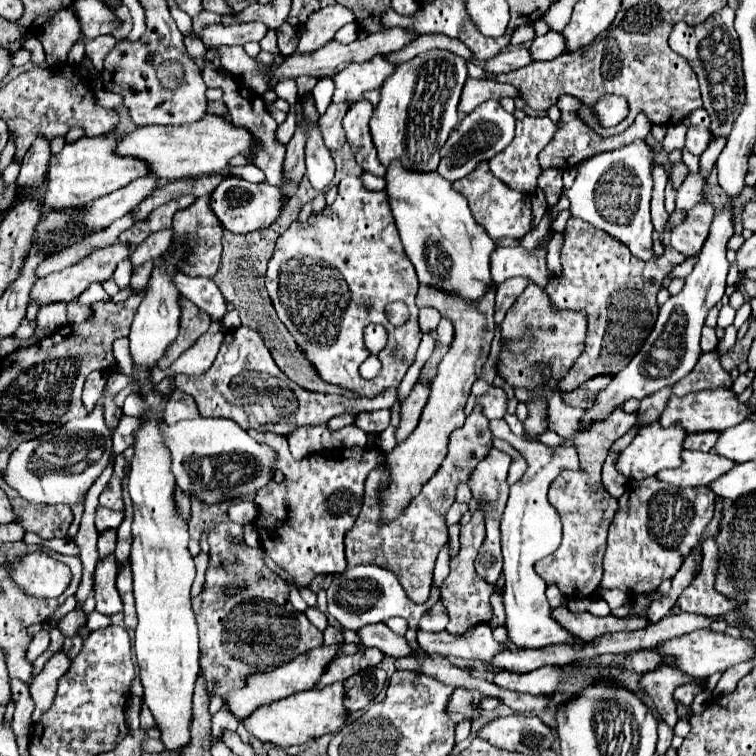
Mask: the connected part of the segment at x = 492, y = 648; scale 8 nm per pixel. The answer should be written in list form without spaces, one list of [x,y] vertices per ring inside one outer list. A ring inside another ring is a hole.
[[[481,624],[475,626],[473,630],[461,634],[461,636],[453,636],[449,632],[439,632],[439,634],[429,634],[429,632],[417,632],[417,642],[419,646],[433,654],[443,654],[443,656],[459,656],[465,660],[493,660],[495,656],[499,656],[501,652],[511,648],[511,640],[507,640],[505,644],[497,642],[493,638],[493,626],[489,624]]]

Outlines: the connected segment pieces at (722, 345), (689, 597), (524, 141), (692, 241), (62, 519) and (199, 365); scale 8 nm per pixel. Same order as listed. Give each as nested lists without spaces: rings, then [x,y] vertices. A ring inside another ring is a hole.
[[[735,326],[725,328],[725,334],[723,334],[723,338],[719,340],[719,344],[717,344],[717,354],[719,354],[719,356],[727,354],[727,352],[735,346],[735,342],[737,342],[737,328],[735,328]]]
[[[709,536],[701,544],[703,548],[703,564],[697,578],[685,588],[677,603],[682,611],[695,614],[727,614],[733,608],[741,606],[741,602],[727,598],[725,594],[715,590],[715,578],[719,568],[719,548],[715,544],[715,536]]]
[[[527,116],[527,118],[519,120],[513,142],[503,152],[499,152],[491,158],[493,176],[499,178],[509,188],[519,190],[521,194],[533,194],[537,190],[537,178],[541,176],[541,164],[537,160],[537,154],[549,144],[549,140],[555,136],[559,126],[561,126],[561,122],[553,122],[549,116],[541,116],[541,118]]]
[[[699,202],[693,210],[687,212],[687,218],[671,230],[671,246],[685,256],[698,254],[713,222],[713,206]]]
[[[19,494],[17,498],[19,498],[19,524],[23,526],[23,530],[35,530],[43,540],[67,538],[69,526],[73,522],[73,514],[69,506],[65,504],[57,504],[57,506],[35,504],[33,506],[31,502],[23,500]],[[23,504],[27,508],[21,508]]]
[[[213,322],[211,328],[177,358],[177,362],[169,368],[169,374],[173,376],[175,374],[187,374],[187,376],[205,374],[217,358],[219,346],[225,340],[225,332],[227,332],[227,326],[223,322]]]

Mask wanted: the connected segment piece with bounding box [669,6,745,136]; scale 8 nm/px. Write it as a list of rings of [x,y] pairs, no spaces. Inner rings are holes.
[[[725,6],[709,20],[699,26],[677,24],[669,36],[669,44],[673,50],[681,52],[691,68],[695,70],[699,84],[703,106],[711,114],[711,134],[713,136],[727,136],[737,114],[741,112],[741,102],[745,100],[745,84],[743,84],[743,70],[741,70],[741,46],[739,36],[733,28],[735,10]]]

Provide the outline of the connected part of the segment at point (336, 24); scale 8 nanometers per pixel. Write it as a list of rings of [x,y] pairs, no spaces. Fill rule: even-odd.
[[[341,4],[319,8],[301,26],[301,40],[299,40],[297,50],[293,54],[313,52],[321,46],[325,46],[335,36],[335,32],[341,26],[345,26],[347,22],[355,22],[355,16],[349,8],[345,8]]]

